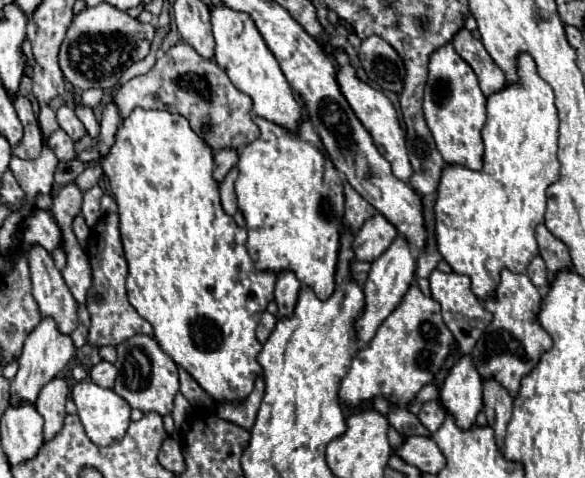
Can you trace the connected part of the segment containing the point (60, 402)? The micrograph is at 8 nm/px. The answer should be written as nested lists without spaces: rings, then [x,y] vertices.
[[[59,377],[49,381],[39,393],[39,399],[37,399],[35,407],[37,407],[39,415],[45,421],[45,425],[43,425],[45,441],[53,439],[63,427],[63,421],[65,421],[65,415],[67,415],[65,413],[67,395],[69,395],[67,383],[63,379],[59,379]]]

